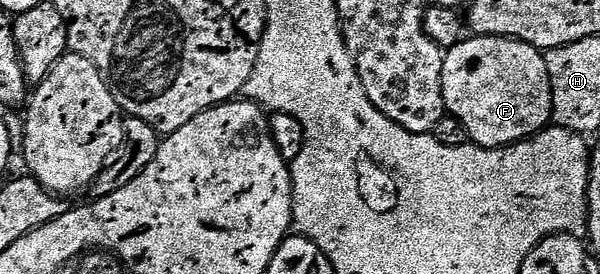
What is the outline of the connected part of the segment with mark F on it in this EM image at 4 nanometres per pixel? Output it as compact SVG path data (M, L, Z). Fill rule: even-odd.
M465 36L457 45L447 46L442 63L442 95L445 110L459 121L467 140L484 149L499 149L531 138L552 121L552 88L543 52L515 37Z

